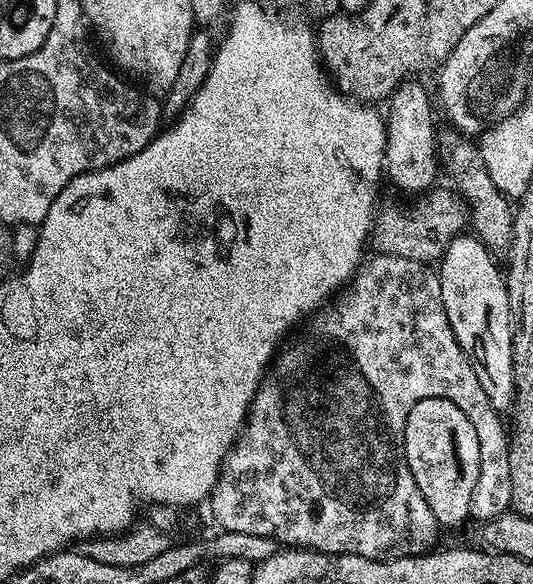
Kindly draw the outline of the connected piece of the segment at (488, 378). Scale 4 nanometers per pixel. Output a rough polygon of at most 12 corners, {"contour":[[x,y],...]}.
{"contour":[[476,236],[439,262],[447,323],[494,409],[515,395],[505,273]]}

